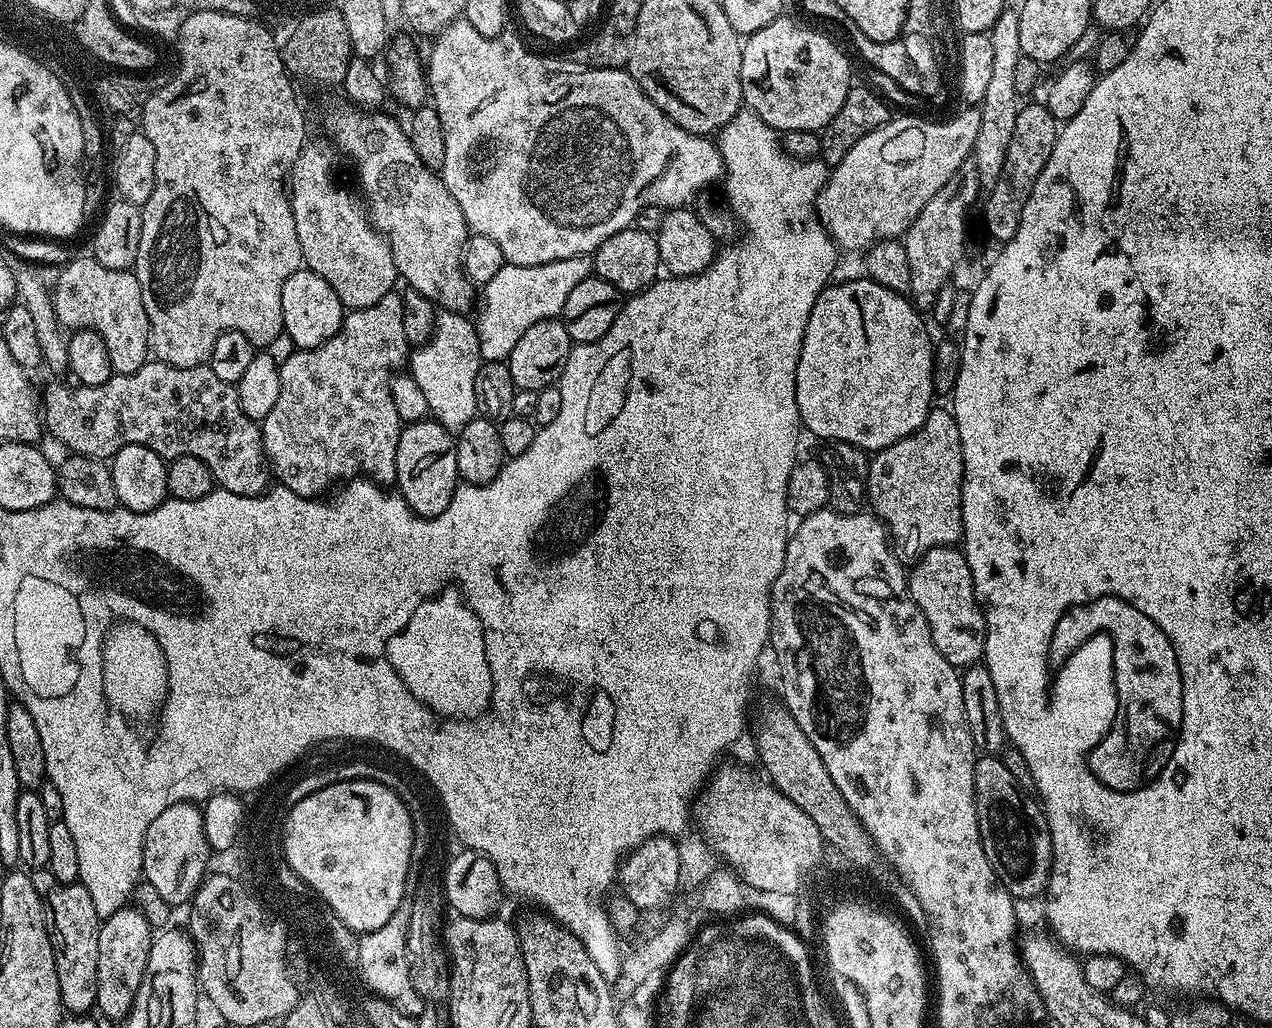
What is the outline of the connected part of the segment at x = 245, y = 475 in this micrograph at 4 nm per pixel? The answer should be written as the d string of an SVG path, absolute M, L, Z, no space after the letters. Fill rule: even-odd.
M152 358L134 374L114 374L102 386L67 388L64 384L52 384L42 392L42 419L47 431L61 440L69 453L107 461L122 446L141 444L154 450L165 461L179 456L193 456L212 471L212 479L225 492L239 496L259 496L269 487L270 468L264 454L264 437L257 421L242 414L236 385L222 382L211 366L175 368Z

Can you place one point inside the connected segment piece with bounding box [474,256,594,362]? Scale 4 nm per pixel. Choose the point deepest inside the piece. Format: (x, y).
(518, 297)

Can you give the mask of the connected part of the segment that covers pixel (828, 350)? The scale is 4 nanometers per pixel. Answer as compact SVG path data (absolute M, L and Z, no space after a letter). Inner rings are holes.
M869 278L848 280L845 284L836 283L829 283L827 288L822 289L820 297L814 302L814 310L810 310L810 318L806 322L800 361L796 371L796 401L800 411L800 423L807 431L809 428L814 435L821 436L821 441L841 440L875 454L880 449L914 434L920 429L922 422L928 417L928 413L932 411L934 407L934 401L932 401L934 399L932 390L932 350L934 344L933 341L928 341L928 332L924 329L923 318L920 317L923 315L917 311L907 295L894 292Z

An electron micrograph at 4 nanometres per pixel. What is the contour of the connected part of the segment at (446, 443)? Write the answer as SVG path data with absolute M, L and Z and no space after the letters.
M433 418L405 423L398 438L395 487L418 515L442 514L458 487L456 436Z

